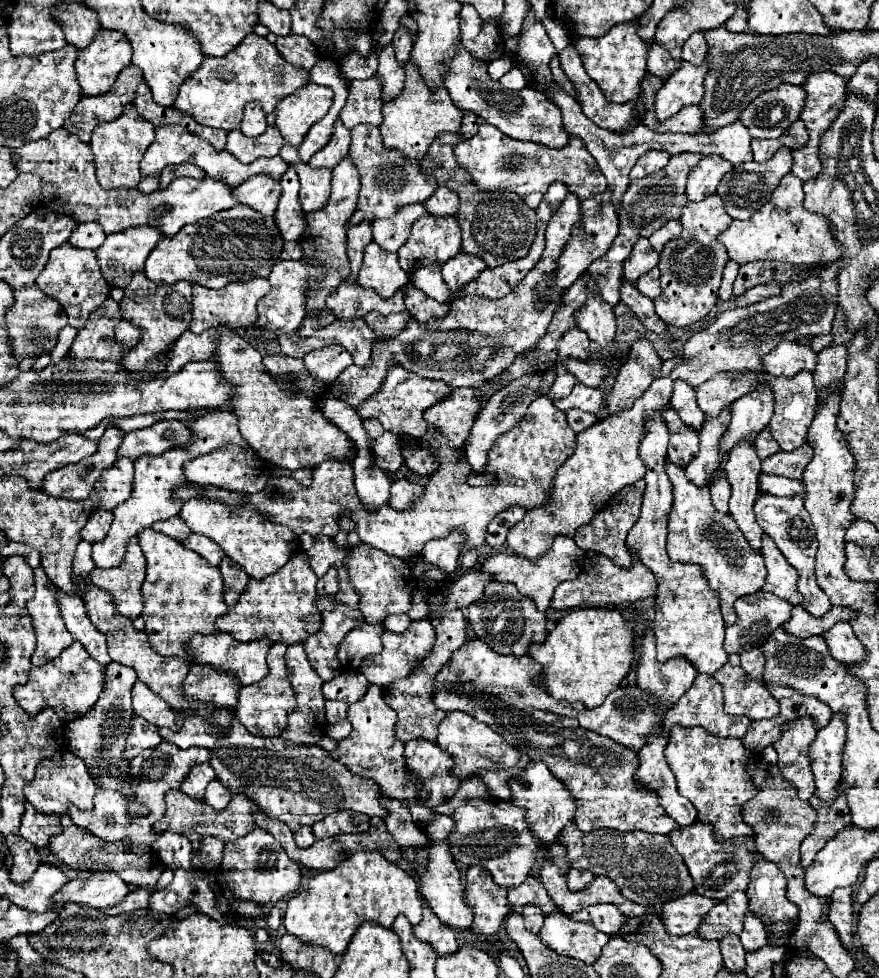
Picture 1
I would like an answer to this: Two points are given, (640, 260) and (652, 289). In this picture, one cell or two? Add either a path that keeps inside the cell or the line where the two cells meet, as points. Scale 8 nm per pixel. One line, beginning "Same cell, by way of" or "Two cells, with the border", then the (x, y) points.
Two cells, with the border (635, 285), (638, 281), (638, 278), (640, 278), (642, 274), (645, 274), (646, 272), (652, 270), (652, 268), (657, 267)

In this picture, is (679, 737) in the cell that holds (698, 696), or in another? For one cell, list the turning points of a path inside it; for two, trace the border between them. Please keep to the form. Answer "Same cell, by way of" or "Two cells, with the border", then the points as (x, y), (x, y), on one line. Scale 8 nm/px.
Two cells, with the border (668, 734), (676, 724), (679, 724), (685, 727), (700, 727), (716, 736), (741, 739)

